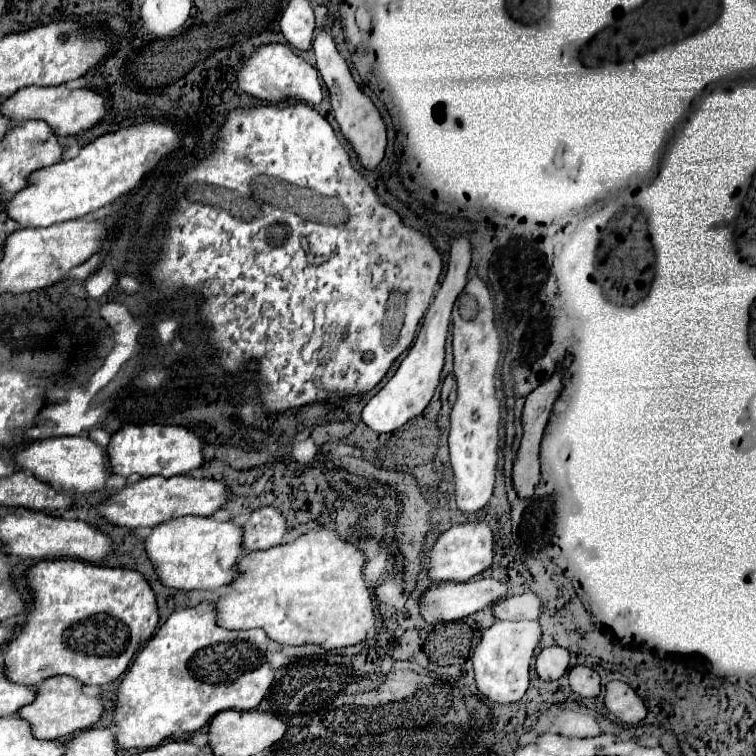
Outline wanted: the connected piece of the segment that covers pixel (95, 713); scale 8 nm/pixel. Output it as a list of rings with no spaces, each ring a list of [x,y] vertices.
[[[57,675],[37,687],[37,699],[31,705],[25,705],[19,711],[19,717],[31,721],[33,735],[39,735],[39,737],[49,735],[43,739],[59,739],[59,737],[67,737],[77,731],[85,731],[85,729],[93,727],[101,719],[103,711],[105,711],[105,705],[103,705],[101,697],[85,695],[83,685],[77,683],[75,677]]]

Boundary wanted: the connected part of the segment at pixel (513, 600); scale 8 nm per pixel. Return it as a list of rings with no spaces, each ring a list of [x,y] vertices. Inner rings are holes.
[[[523,593],[523,595],[511,595],[507,599],[501,599],[501,603],[493,605],[497,619],[509,619],[509,621],[533,621],[539,619],[543,609],[543,601],[537,593]]]

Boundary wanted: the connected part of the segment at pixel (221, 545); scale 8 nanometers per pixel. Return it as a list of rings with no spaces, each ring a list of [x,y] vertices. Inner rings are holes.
[[[187,515],[183,519],[157,525],[145,539],[145,549],[163,585],[183,591],[219,589],[231,585],[241,573],[237,563],[245,557],[243,527],[233,521]]]

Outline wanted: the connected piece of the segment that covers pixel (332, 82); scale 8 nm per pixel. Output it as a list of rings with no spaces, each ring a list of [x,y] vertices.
[[[319,29],[317,31],[317,37],[313,41],[313,51],[315,51],[315,67],[319,69],[327,89],[329,89],[329,95],[331,95],[331,107],[333,107],[333,113],[335,113],[335,119],[339,123],[339,129],[341,133],[349,139],[349,143],[353,145],[359,161],[369,167],[369,169],[375,169],[377,163],[383,159],[385,155],[385,145],[387,145],[387,135],[385,135],[385,123],[377,111],[377,107],[373,105],[373,101],[361,93],[361,89],[357,87],[355,79],[351,77],[351,71],[349,71],[349,65],[347,61],[341,57],[341,53],[337,51],[337,45],[335,45],[335,39],[333,35],[327,31],[327,29]]]

